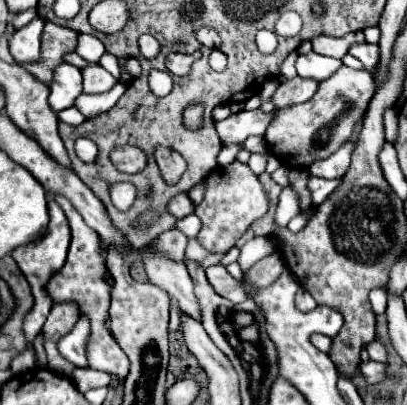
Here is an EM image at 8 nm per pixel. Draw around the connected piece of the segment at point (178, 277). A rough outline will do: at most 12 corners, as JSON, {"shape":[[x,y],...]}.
{"shape":[[138,249],[148,281],[186,315],[200,321],[194,285],[182,261],[156,249]]}

